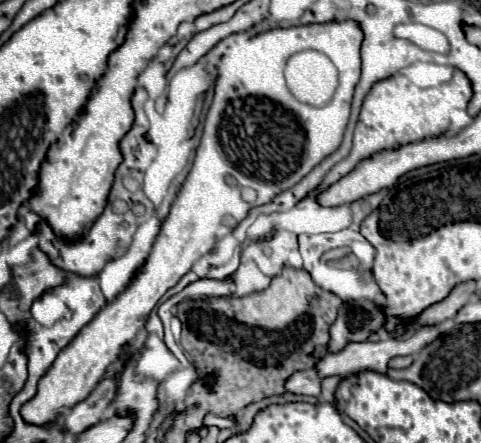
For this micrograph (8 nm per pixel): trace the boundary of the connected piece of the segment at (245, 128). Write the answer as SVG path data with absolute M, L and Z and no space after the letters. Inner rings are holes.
M354 20L344 22L326 22L326 24L306 24L296 28L276 28L262 34L252 36L242 44L234 44L218 62L218 80L216 80L216 94L212 106L206 114L206 124L202 132L200 146L196 150L196 158L192 170L188 172L162 228L154 240L150 256L140 270L140 274L112 300L106 304L90 324L86 324L78 336L64 348L48 372L38 382L38 392L32 400L28 400L22 408L22 420L28 424L46 426L56 422L60 414L64 414L74 404L82 402L102 380L104 370L112 364L120 352L128 346L128 342L144 328L148 314L160 302L164 292L172 288L190 268L192 264L202 258L212 246L230 234L242 218L246 218L252 206L262 206L270 202L280 192L292 188L300 182L316 164L320 164L326 156L338 150L348 118L350 118L350 102L354 94L354 86L360 80L360 42L362 32ZM302 50L316 50L326 54L334 66L338 68L338 88L332 100L326 106L310 106L292 96L284 80L284 66L286 60Z

